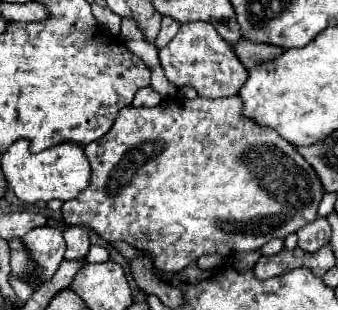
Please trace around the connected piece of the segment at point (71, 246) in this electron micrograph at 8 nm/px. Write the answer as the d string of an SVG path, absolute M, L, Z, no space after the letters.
M68 226L64 230L64 240L66 240L66 256L64 260L80 260L88 256L90 250L90 240L88 240L88 228L86 226Z

